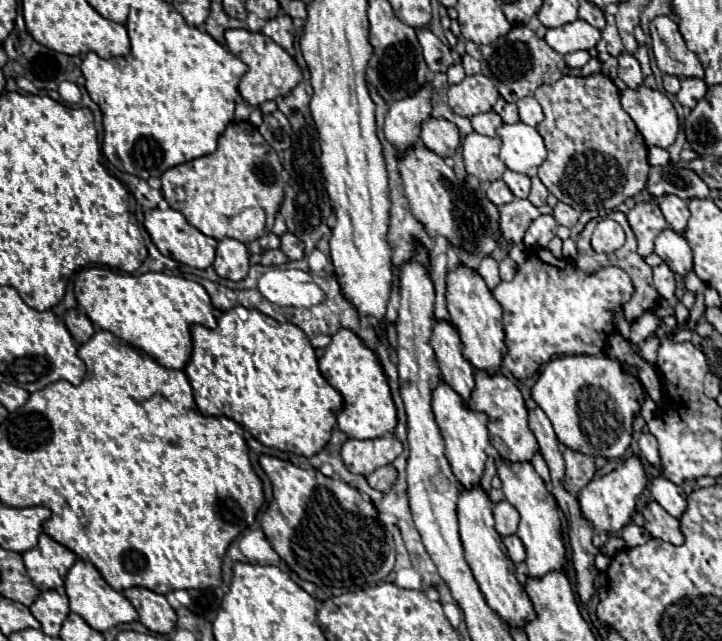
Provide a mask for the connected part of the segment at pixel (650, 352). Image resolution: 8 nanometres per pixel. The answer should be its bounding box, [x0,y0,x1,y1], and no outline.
[638,337,660,363]

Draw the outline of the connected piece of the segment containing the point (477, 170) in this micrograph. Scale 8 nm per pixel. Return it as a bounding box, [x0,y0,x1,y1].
[462,133,506,181]

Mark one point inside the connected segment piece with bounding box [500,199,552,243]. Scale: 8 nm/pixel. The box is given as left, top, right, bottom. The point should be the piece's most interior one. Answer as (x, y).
(515, 217)

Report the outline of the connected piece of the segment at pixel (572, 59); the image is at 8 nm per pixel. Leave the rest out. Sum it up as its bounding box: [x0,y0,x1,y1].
[564,51,590,67]

